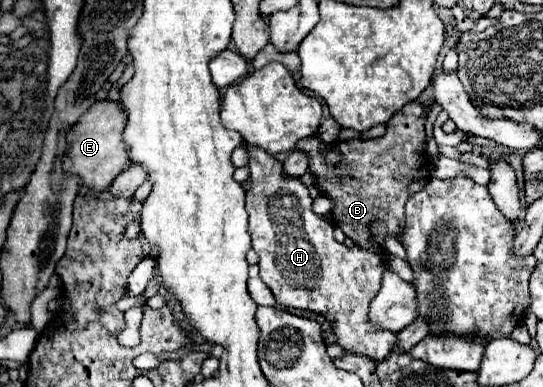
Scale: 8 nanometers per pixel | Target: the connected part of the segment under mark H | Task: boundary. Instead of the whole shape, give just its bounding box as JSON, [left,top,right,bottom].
[247,147,397,361]

